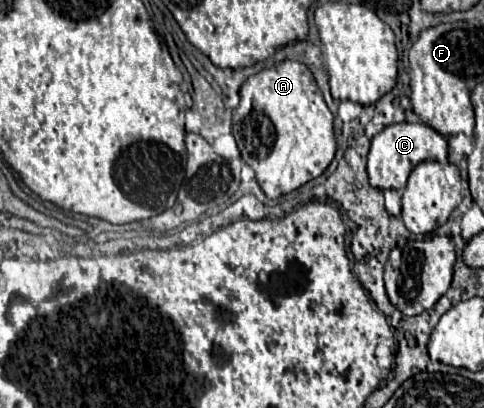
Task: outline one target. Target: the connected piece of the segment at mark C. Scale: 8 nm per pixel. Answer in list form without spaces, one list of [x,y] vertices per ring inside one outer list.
[[[423,122],[391,124],[385,130],[381,130],[371,142],[369,160],[367,160],[369,184],[379,190],[389,190],[389,188],[403,190],[411,170],[425,160],[437,160],[437,162],[447,160],[447,138]]]

